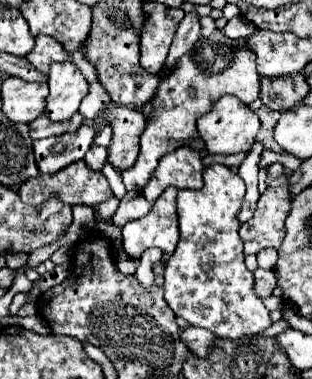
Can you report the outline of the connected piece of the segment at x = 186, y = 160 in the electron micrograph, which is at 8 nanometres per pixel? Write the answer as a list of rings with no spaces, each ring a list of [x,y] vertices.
[[[181,146],[161,158],[149,184],[143,188],[143,196],[149,202],[155,202],[161,196],[161,192],[165,192],[165,188],[169,186],[199,190],[203,188],[201,174],[203,174],[201,154],[187,146]]]

